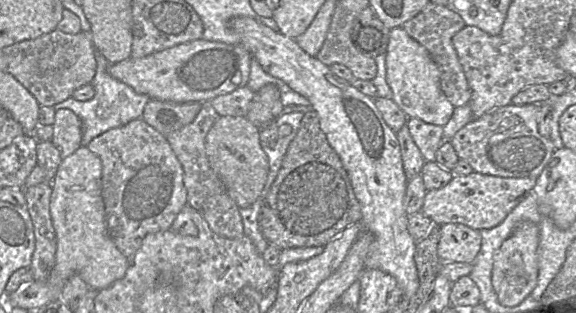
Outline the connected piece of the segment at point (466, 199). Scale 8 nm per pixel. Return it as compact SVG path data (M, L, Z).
M475 171L466 176L455 175L444 187L426 192L421 211L436 226L459 223L475 230L491 229L531 192L535 183L536 178L498 177Z

